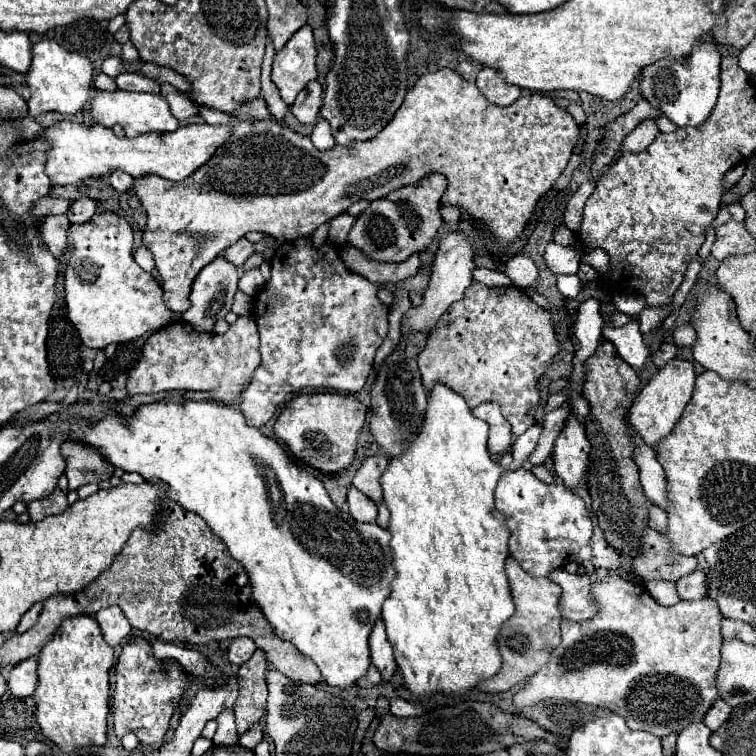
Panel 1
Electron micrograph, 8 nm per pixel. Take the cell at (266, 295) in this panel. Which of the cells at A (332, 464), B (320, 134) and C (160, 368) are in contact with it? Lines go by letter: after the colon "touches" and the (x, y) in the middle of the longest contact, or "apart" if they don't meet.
A: touches (342, 392)
B: apart
C: touches (259, 355)

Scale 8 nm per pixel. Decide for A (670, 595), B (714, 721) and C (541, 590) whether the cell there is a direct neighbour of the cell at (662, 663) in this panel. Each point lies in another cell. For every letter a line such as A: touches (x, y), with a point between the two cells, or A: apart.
A: touches (658, 601)
B: touches (709, 708)
C: touches (551, 650)

